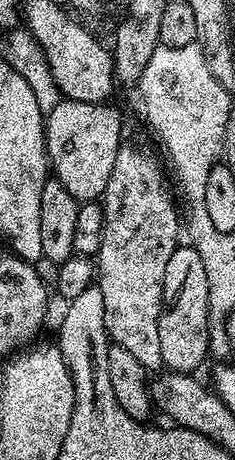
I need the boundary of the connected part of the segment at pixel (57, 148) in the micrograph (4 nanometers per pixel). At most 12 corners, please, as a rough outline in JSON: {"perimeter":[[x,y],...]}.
{"perimeter":[[62,98],[45,153],[71,197],[97,201],[123,145],[108,102]]}

